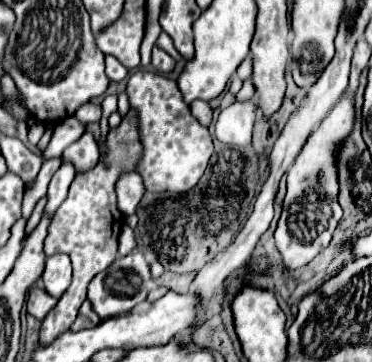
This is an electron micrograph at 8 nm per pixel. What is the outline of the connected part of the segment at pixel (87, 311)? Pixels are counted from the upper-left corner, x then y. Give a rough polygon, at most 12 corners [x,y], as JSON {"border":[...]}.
{"border":[[85,301],[79,309],[71,331],[99,325],[99,317]]}

